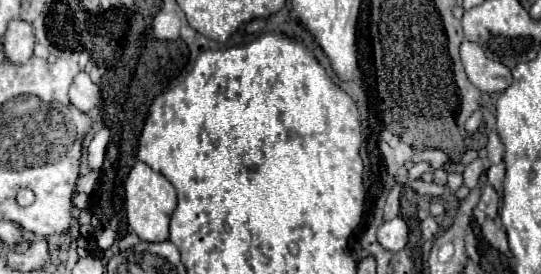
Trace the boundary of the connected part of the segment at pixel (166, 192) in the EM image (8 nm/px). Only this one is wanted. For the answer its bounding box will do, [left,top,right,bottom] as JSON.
[124,162,176,242]

